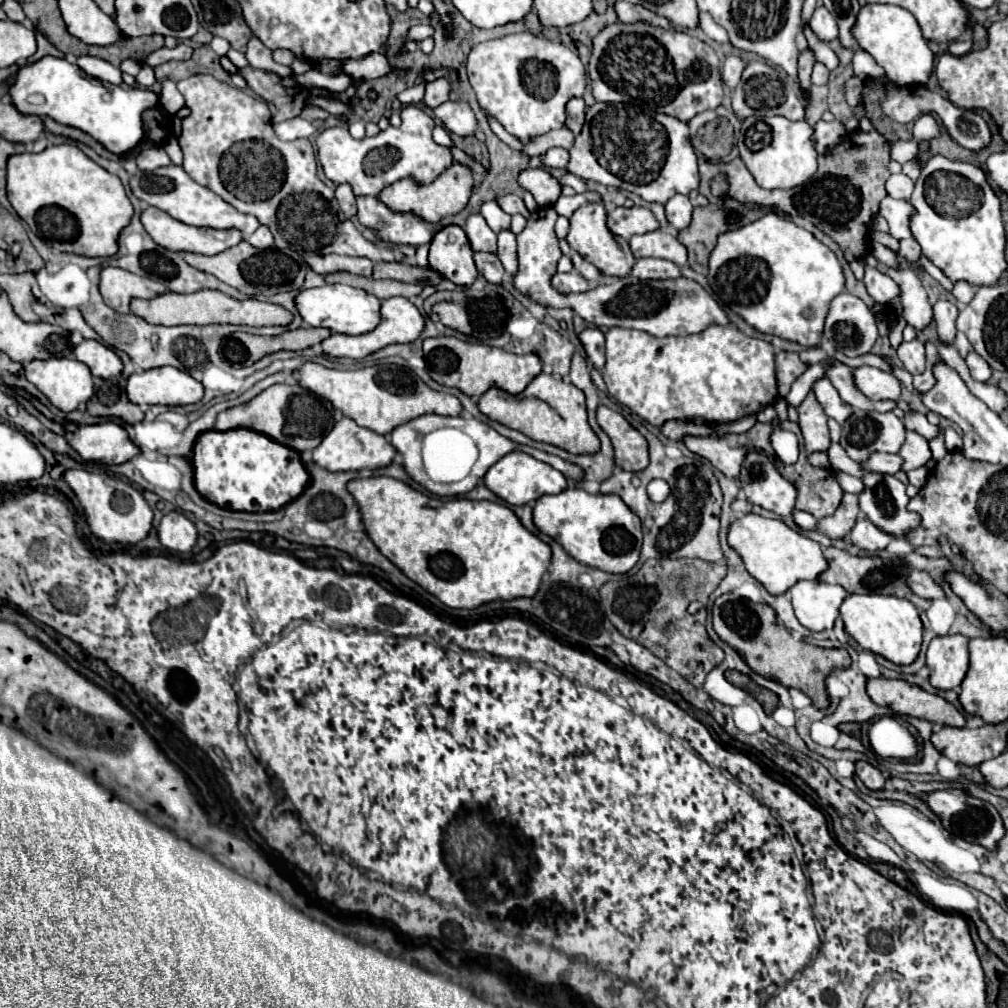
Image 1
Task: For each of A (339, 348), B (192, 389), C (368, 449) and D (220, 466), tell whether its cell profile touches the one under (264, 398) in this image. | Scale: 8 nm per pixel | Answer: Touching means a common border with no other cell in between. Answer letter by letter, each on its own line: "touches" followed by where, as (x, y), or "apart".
A: apart
B: apart
C: touches (323, 436)
D: touches (262, 434)

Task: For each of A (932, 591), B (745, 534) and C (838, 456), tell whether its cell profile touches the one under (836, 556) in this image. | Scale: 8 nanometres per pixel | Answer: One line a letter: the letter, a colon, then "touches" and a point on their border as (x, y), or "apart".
A: touches (906, 583)
B: touches (825, 566)
C: apart

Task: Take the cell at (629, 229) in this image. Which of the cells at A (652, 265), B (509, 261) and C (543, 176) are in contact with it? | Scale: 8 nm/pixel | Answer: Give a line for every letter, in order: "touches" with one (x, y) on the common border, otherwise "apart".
A: apart
B: apart
C: apart

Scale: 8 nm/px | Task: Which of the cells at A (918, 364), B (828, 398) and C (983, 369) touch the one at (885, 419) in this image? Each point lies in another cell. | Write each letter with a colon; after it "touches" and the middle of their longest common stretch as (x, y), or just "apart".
A: apart
B: touches (848, 418)
C: apart

